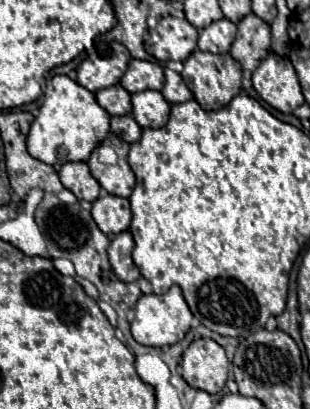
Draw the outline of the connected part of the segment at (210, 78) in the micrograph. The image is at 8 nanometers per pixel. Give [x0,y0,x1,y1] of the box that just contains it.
[182,49,242,111]

